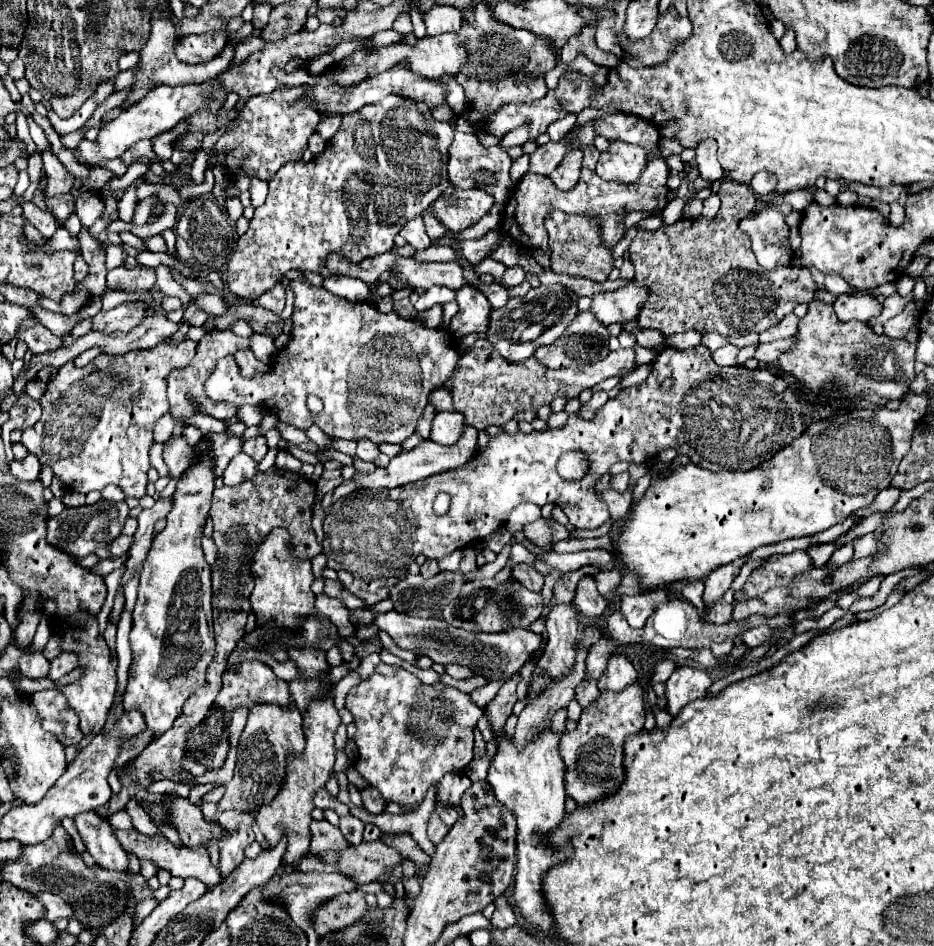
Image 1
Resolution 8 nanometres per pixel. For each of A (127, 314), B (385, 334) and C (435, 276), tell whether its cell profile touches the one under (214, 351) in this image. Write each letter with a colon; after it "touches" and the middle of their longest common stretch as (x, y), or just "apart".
A: apart
B: touches (207, 378)
C: apart

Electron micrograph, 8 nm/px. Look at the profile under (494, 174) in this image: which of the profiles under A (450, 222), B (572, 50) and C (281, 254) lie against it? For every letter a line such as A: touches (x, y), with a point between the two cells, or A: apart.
A: touches (480, 190)
B: apart
C: touches (447, 158)

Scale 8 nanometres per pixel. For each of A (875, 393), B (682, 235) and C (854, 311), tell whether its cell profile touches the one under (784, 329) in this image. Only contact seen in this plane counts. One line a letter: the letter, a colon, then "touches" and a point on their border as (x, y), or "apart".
A: touches (797, 327)
B: touches (776, 323)
C: apart

